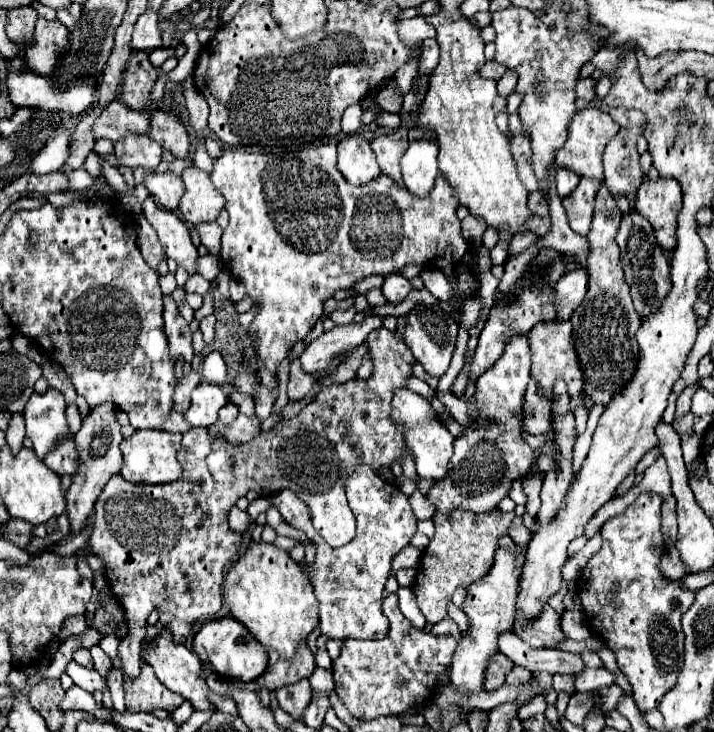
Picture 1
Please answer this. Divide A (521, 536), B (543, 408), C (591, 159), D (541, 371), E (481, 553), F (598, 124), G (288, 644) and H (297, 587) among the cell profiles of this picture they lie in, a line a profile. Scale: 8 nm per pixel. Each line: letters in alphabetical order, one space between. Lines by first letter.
A
B
C F
D
E
G H

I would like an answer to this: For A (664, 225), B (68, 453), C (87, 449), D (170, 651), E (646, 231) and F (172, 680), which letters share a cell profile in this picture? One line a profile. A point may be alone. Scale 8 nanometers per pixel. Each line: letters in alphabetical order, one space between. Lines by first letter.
A
B
C
D F
E

